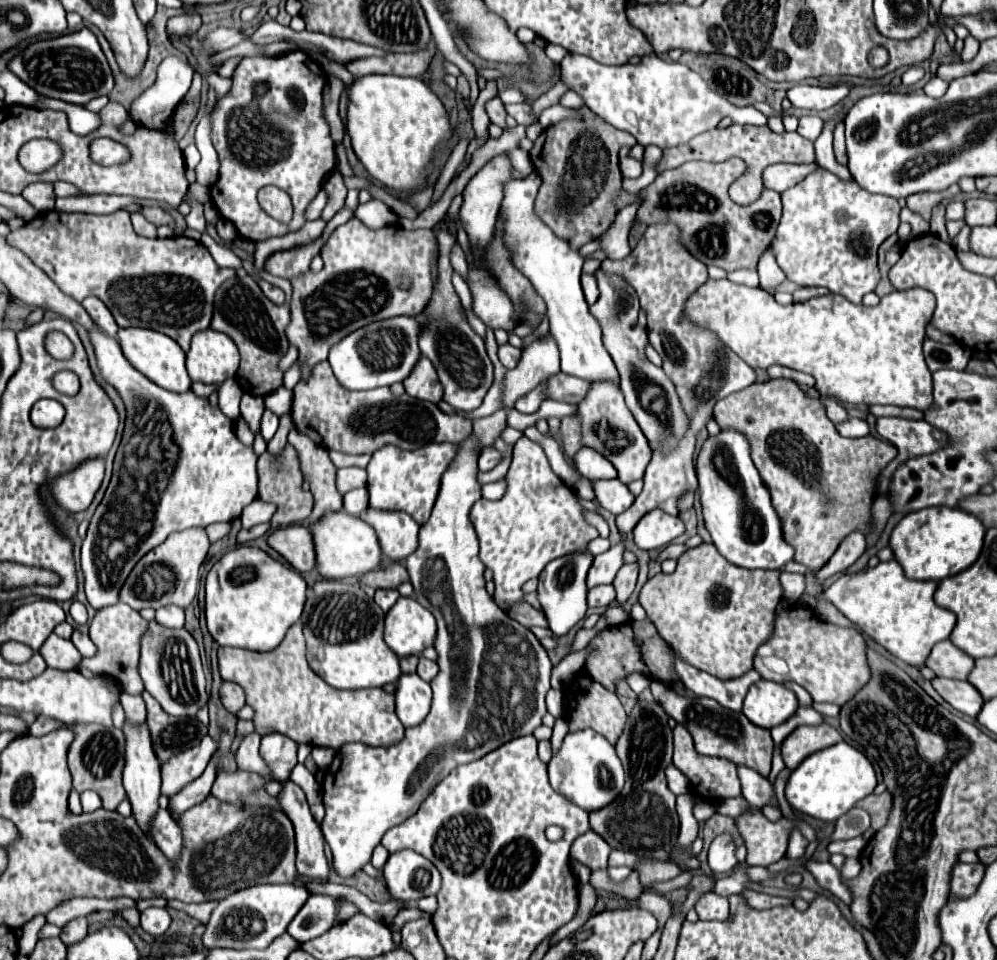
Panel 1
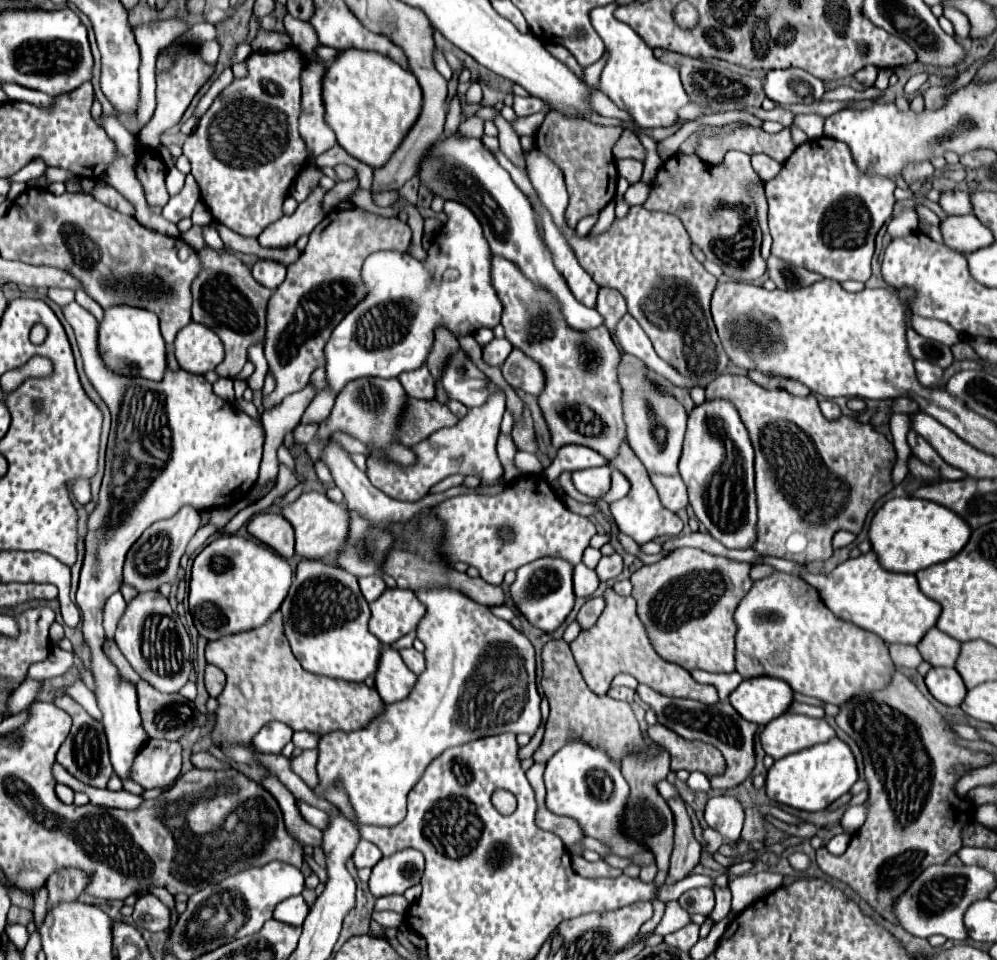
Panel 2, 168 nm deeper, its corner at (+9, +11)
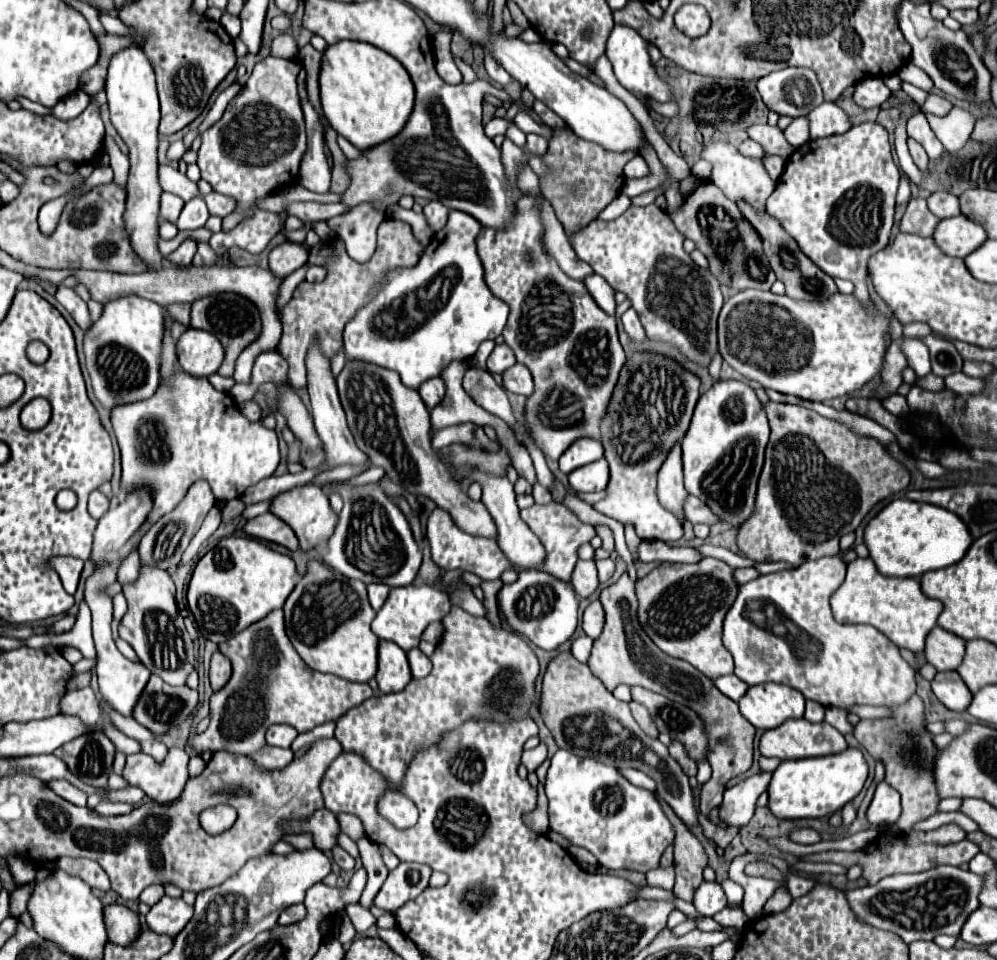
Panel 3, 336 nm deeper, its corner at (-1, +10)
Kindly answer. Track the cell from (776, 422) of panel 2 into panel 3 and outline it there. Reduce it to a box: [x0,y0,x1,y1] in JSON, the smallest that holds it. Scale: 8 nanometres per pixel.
[737,403,909,567]

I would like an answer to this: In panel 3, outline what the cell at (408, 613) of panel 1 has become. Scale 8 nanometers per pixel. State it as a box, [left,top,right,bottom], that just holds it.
[371,583,451,651]

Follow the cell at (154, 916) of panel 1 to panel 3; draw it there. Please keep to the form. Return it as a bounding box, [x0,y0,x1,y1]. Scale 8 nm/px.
[147,895,193,937]

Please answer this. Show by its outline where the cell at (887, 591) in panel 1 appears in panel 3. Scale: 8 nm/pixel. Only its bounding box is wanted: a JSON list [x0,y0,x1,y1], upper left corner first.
[831,559,943,653]

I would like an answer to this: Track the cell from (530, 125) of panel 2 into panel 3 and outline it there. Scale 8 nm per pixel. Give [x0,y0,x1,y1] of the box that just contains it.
[485,117,509,139]

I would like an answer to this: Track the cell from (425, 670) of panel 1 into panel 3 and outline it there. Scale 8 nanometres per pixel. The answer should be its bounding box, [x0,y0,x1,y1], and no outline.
[407,649,431,679]

